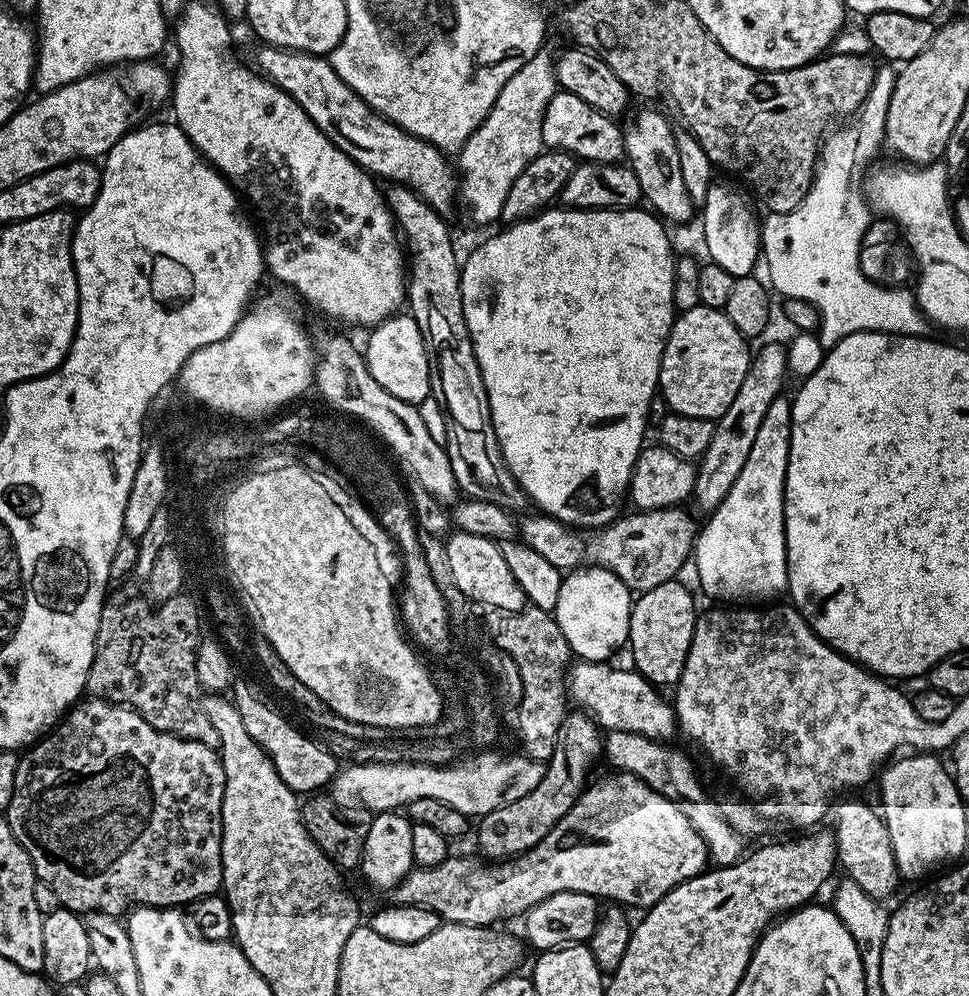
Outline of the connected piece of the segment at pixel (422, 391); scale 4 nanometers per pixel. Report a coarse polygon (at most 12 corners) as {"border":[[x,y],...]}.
{"border":[[411,314],[375,325],[363,349],[374,379],[402,402],[432,391]]}

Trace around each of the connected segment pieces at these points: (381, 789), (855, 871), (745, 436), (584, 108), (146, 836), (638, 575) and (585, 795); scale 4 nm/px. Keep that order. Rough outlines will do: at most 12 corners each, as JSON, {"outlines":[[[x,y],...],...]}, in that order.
{"outlines":[[[543,760],[349,763],[331,799],[373,814],[438,798],[479,818],[526,798]],[[833,803],[836,859],[873,900],[902,884],[881,813]],[[787,347],[755,349],[714,442],[698,461],[694,501],[713,513],[785,391]],[[558,90],[542,118],[544,148],[577,161],[625,159],[621,125]],[[88,698],[6,819],[61,908],[221,891],[217,749]],[[687,507],[632,510],[586,533],[543,513],[521,543],[561,572],[605,568],[639,594],[677,579]],[[627,771],[529,852],[413,867],[391,903],[475,928],[542,898],[651,908],[707,844]]]}

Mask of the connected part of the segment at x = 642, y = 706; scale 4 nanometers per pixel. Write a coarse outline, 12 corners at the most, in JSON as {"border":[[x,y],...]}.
{"border":[[576,662],[571,703],[611,732],[668,742],[673,705],[635,670]]}

